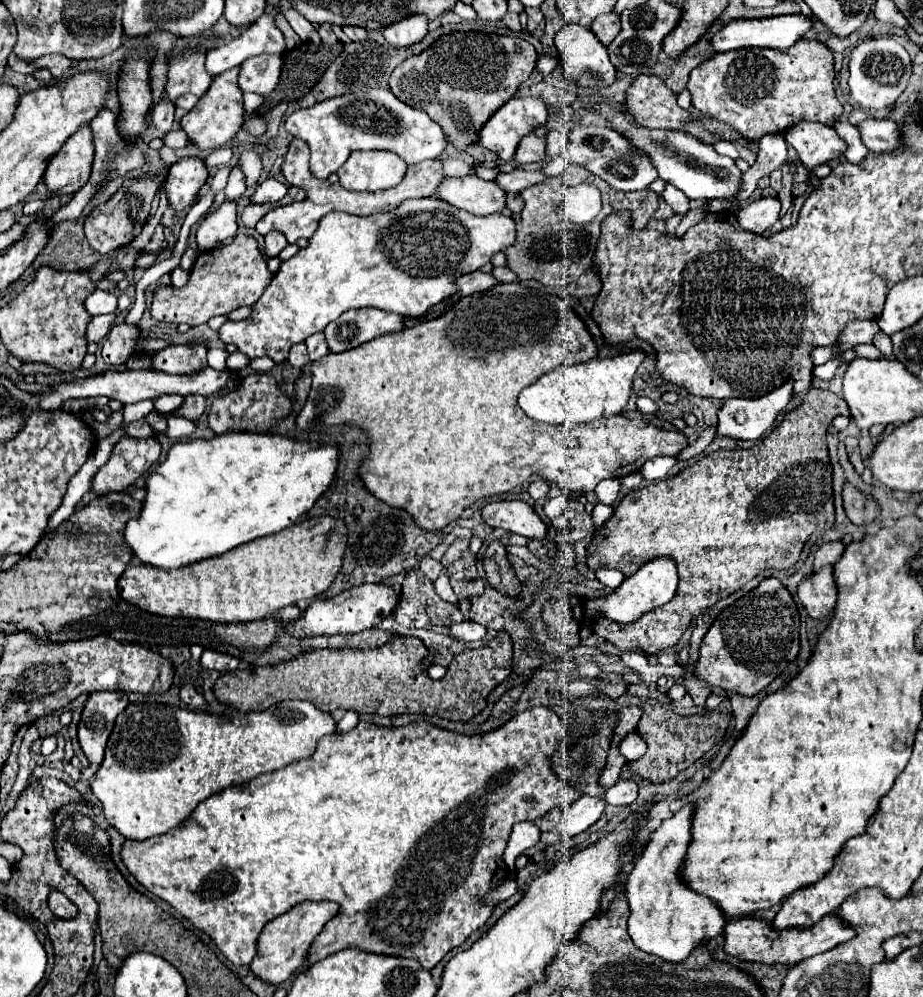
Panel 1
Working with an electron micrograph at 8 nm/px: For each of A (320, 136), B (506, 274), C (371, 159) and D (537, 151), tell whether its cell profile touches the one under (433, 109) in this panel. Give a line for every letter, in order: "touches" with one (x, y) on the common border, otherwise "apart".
A: touches (420, 110)
B: apart
C: apart
D: apart

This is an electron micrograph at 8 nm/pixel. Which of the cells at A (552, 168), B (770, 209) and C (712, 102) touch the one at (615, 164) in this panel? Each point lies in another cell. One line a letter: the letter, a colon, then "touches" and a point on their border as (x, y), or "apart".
A: touches (564, 157)
B: apart
C: apart

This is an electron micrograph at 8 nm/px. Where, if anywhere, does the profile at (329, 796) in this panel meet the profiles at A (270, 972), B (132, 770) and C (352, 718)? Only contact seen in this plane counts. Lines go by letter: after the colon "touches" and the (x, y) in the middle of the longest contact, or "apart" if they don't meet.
A: touches (289, 910)
B: touches (230, 786)
C: touches (349, 730)

